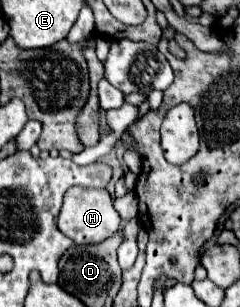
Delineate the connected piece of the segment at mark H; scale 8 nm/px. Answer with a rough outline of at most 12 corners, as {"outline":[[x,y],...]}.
{"outline":[[71,187],[59,231],[77,245],[121,229],[107,189]]}

